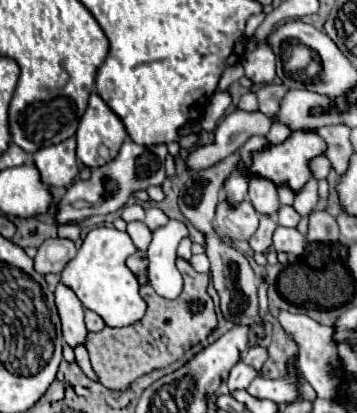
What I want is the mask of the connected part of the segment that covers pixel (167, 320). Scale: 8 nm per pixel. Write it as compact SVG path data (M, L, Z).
M184 259L176 261L178 271L184 275L184 289L178 299L168 301L158 297L150 285L140 287L140 297L146 301L146 313L142 321L136 321L128 327L104 327L98 333L86 335L86 349L90 353L92 369L98 375L100 383L108 389L126 389L134 379L152 369L168 367L178 361L192 345L206 341L206 337L216 329L218 319L214 311L214 301L206 293L210 277L206 273L198 273Z

